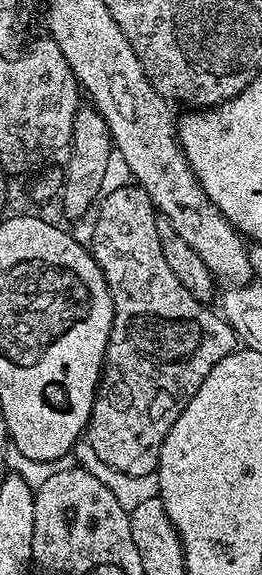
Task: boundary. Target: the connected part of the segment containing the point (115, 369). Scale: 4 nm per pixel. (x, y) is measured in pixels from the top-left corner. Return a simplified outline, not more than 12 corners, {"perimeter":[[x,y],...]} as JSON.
{"perimeter":[[142,187],[100,200],[113,324],[84,438],[131,477],[231,325],[171,273]]}

